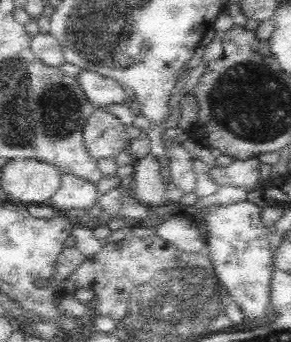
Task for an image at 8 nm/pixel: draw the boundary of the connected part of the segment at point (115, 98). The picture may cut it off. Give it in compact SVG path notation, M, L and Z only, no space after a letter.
M86 69L80 70L76 79L88 102L96 109L123 104L126 100L126 89L114 78Z

